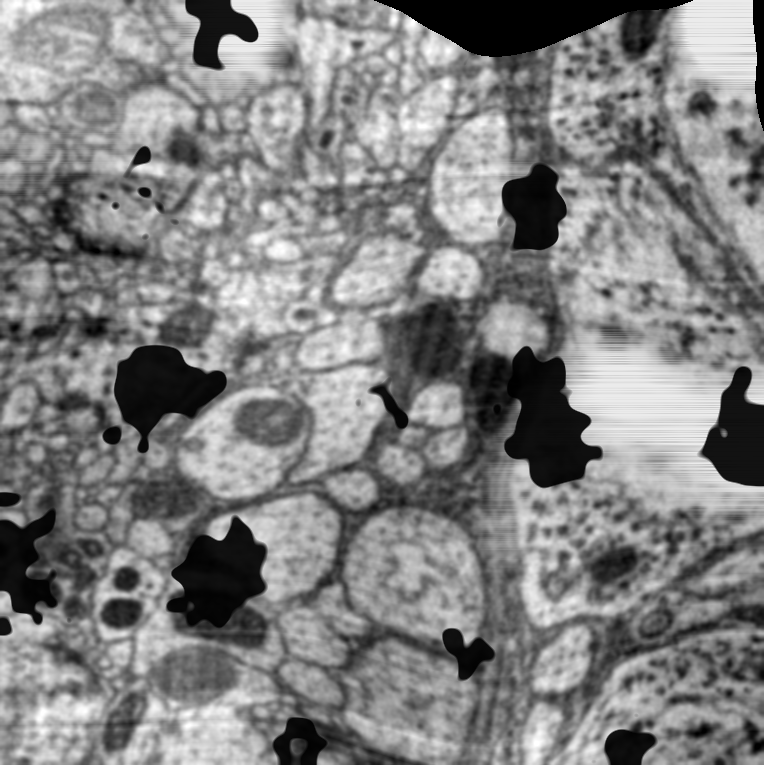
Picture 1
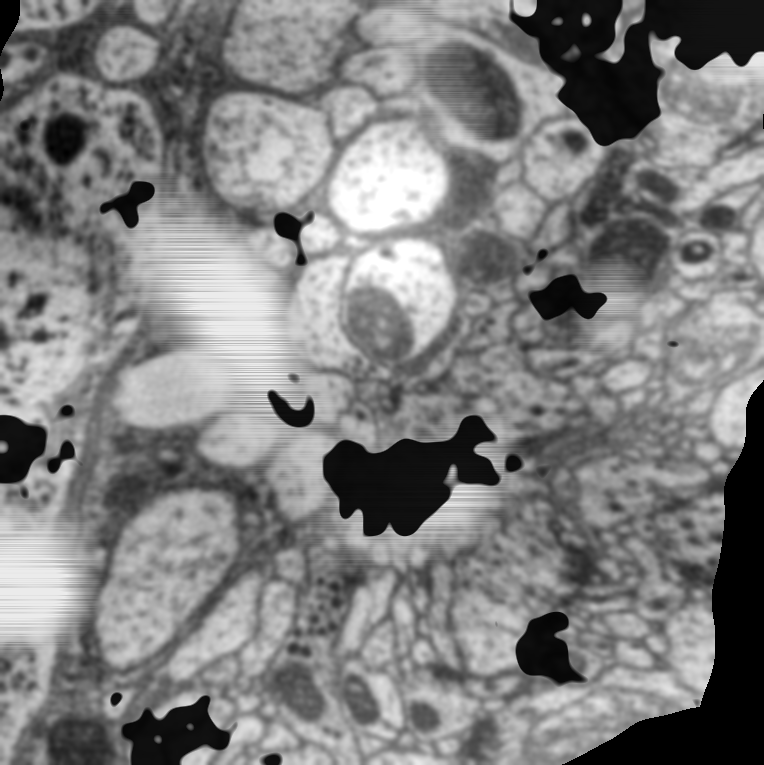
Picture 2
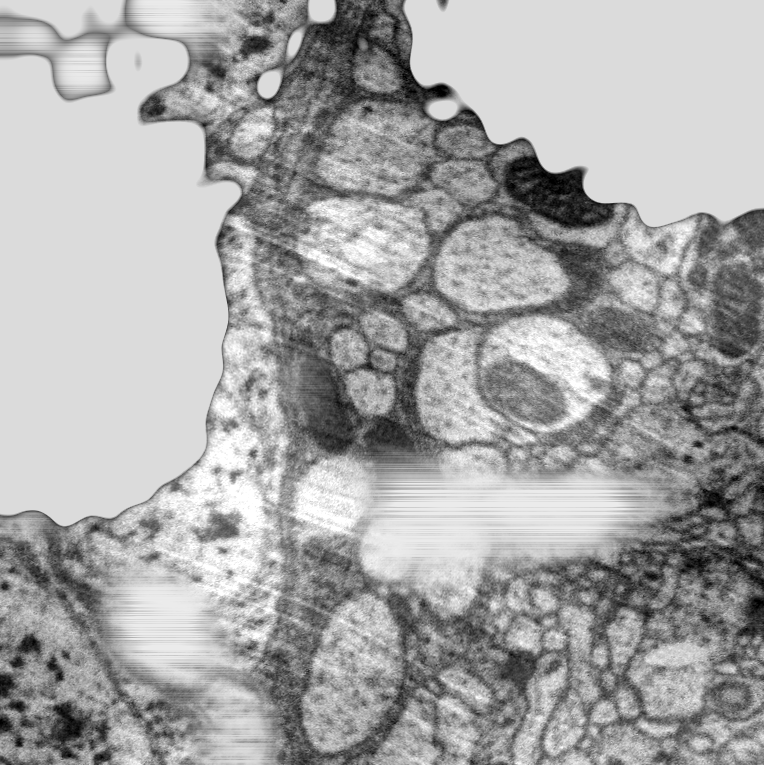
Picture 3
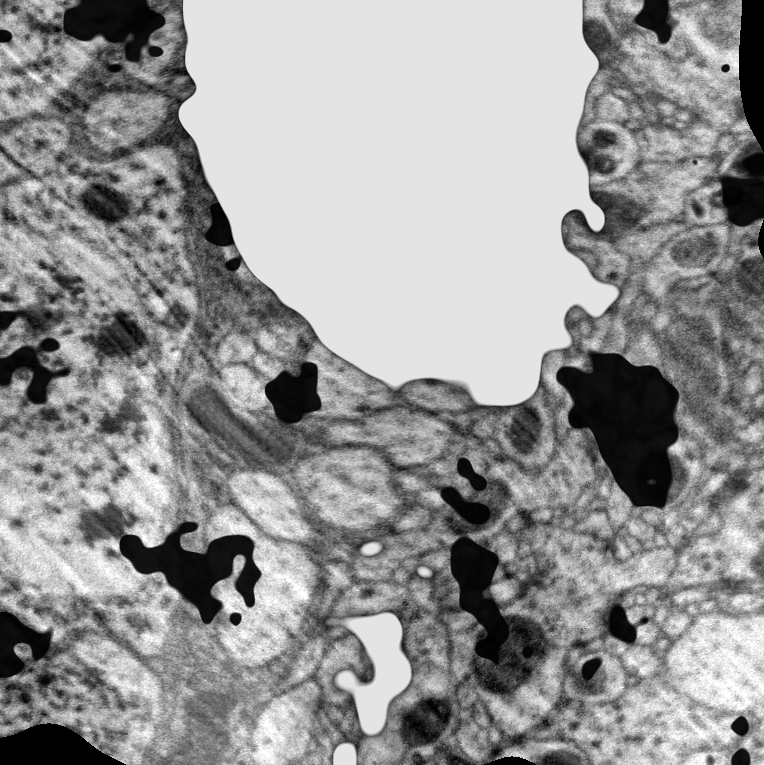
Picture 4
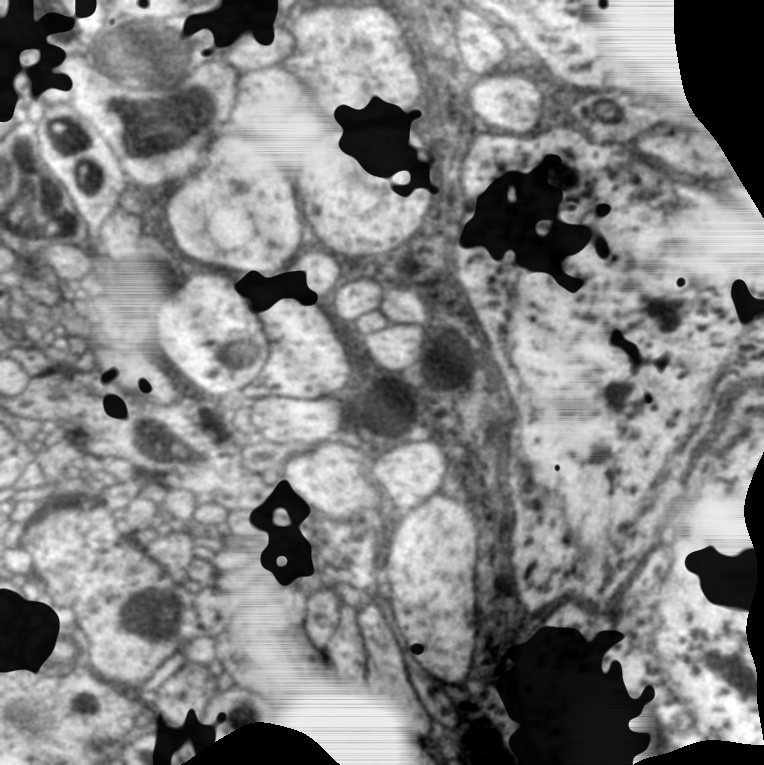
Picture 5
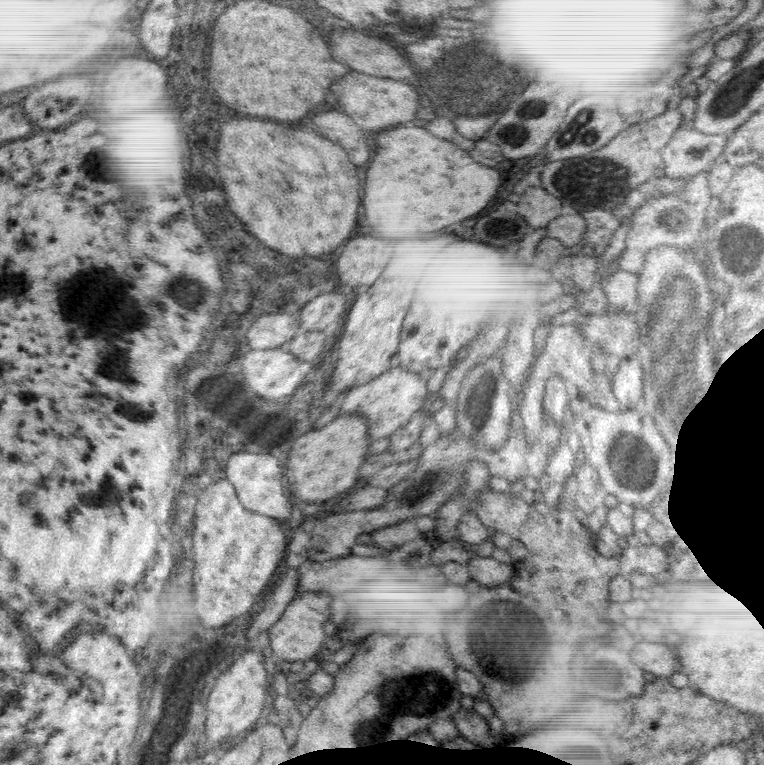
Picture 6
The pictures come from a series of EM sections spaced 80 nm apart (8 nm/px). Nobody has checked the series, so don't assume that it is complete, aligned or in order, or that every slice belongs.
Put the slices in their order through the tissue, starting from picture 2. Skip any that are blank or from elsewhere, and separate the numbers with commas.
2, 3, 1, 5, 4, 6

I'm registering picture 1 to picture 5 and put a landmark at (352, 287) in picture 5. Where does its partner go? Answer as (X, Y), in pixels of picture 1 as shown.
(391, 472)

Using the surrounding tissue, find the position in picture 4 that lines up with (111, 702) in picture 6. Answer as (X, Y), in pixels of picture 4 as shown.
(122, 709)

